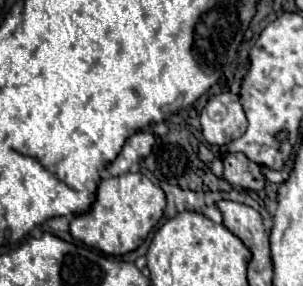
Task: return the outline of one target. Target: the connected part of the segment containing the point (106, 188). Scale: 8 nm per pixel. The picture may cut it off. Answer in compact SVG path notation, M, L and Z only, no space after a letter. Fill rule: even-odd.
M122 174L116 178L104 178L96 192L96 202L86 214L74 216L70 222L70 234L110 256L122 256L136 250L158 224L166 208L166 196L160 186L152 184L144 174Z

